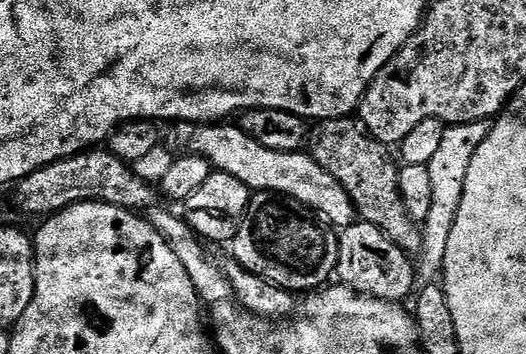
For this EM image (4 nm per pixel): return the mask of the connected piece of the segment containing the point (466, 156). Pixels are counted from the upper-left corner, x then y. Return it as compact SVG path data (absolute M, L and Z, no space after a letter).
M473 121L471 124L448 126L444 130L439 152L429 161L431 186L434 200L427 218L422 223L422 250L417 256L415 267L415 287L421 289L434 285L445 267L447 240L451 240L451 228L455 228L455 216L459 216L459 204L463 204L463 192L467 184L467 171L479 145L490 134L490 121Z

